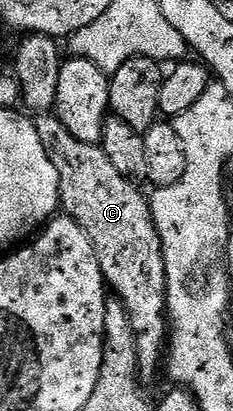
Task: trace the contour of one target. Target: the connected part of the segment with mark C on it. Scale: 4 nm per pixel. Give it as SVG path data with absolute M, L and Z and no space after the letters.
M45 113L36 120L37 132L39 133L39 141L43 141L43 149L47 149L47 157L51 157L51 165L55 165L55 173L59 173L59 189L61 190L61 207L64 214L68 218L74 219L77 224L83 229L83 233L87 233L87 237L91 237L91 245L95 245L97 256L99 257L99 265L101 272L105 278L106 284L111 288L112 294L120 299L121 304L125 306L126 311L129 312L129 320L131 321L131 329L133 330L133 340L137 343L137 373L142 380L148 381L157 375L157 370L162 370L163 360L167 355L167 336L169 333L169 324L167 322L167 312L165 309L165 302L169 294L167 293L167 273L165 272L165 261L163 259L163 249L159 241L159 233L153 224L153 214L149 208L148 198L143 194L141 196L142 188L136 183L132 183L127 177L123 177L123 173L119 173L119 169L115 169L115 165L111 162L111 157L107 157L105 148L87 141L79 141L79 137L71 137L71 133L67 133L65 126L57 120L56 114Z

